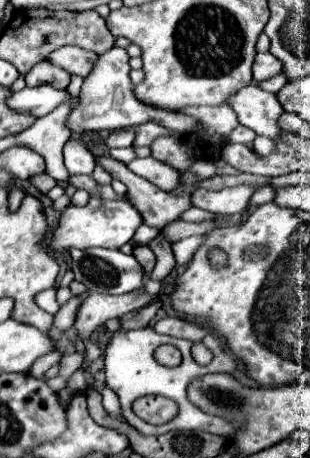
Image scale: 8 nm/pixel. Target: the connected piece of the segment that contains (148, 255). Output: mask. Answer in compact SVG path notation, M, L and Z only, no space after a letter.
M138 245L138 247L136 247L136 259L138 259L138 263L146 269L146 279L148 279L150 271L152 271L152 267L154 267L154 263L156 263L154 251L152 251L148 245Z

